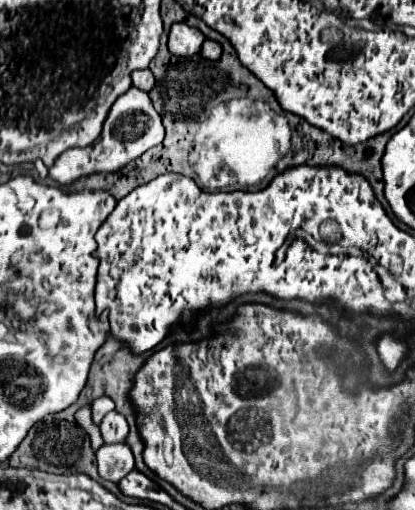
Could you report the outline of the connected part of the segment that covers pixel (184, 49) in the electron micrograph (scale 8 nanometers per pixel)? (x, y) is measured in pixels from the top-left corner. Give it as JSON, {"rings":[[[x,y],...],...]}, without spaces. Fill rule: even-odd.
{"rings":[[[173,23],[169,33],[169,51],[177,57],[197,55],[201,51],[203,41],[205,35],[199,29],[189,27],[187,23]]]}

